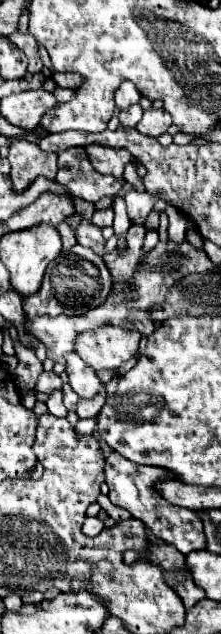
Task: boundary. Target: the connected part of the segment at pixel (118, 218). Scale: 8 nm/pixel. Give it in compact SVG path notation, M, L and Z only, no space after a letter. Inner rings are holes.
M122 197L115 198L113 209L115 214L113 228L115 230L115 234L119 237L116 249L123 251L126 247L127 231L132 225L132 222L128 217L125 201Z

